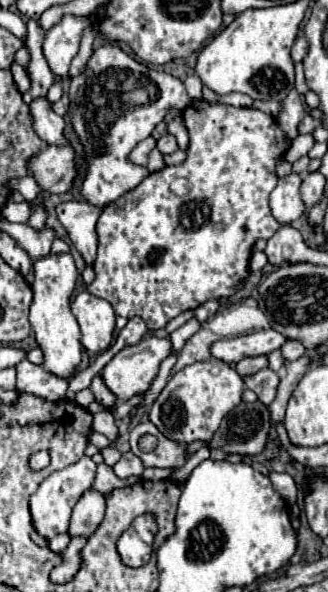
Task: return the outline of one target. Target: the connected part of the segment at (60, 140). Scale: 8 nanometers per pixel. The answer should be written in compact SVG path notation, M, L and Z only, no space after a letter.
M45 96L33 98L33 102L29 104L29 110L31 110L31 120L33 120L33 126L35 126L35 132L43 142L57 144L57 146L67 144L67 140L63 136L65 122L63 122L61 116L57 116L51 110L51 102Z

